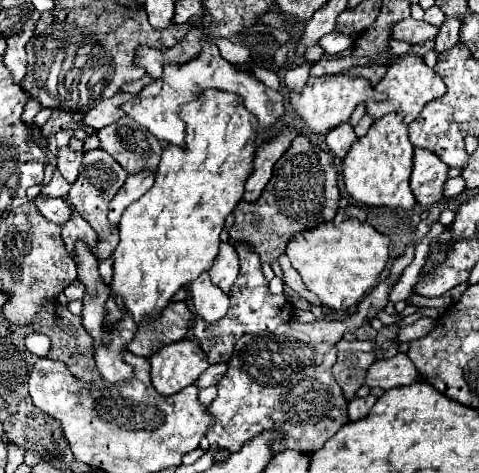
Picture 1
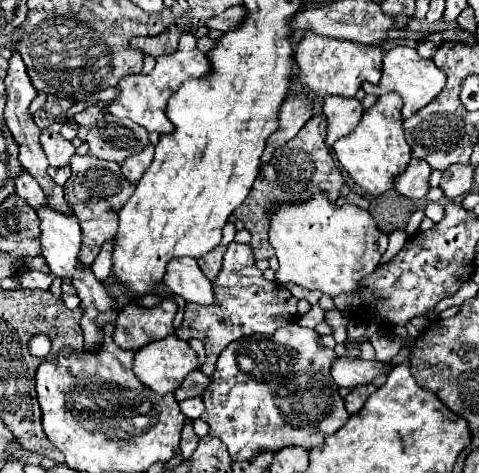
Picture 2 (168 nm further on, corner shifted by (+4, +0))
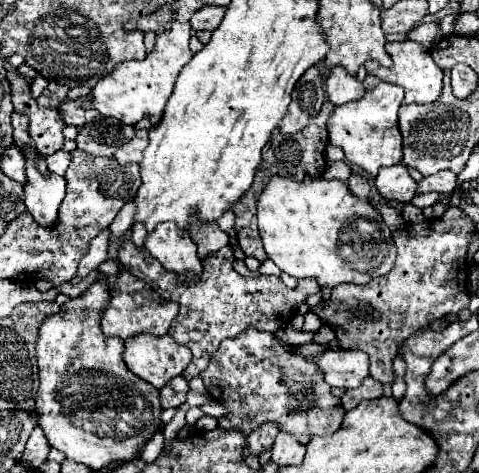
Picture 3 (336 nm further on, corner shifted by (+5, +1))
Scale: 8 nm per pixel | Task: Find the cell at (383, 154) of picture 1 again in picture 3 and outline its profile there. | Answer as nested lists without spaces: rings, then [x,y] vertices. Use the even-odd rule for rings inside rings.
[[[380,82],[374,90],[366,90],[360,100],[336,106],[328,120],[330,144],[340,146],[346,160],[360,166],[370,176],[376,176],[382,166],[398,164],[402,160],[402,134],[398,130],[398,108],[402,98],[402,88]]]

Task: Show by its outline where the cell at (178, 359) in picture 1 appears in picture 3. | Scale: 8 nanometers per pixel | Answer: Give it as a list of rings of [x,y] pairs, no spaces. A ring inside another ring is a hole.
[[[134,336],[124,344],[124,362],[130,372],[162,388],[172,378],[180,376],[192,360],[192,354],[186,346],[174,342],[166,336]]]

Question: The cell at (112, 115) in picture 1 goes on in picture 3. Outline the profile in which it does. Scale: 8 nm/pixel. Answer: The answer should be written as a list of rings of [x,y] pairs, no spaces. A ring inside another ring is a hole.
[[[64,100],[58,106],[64,124],[74,124],[74,126],[82,126],[88,122],[88,112],[80,106],[74,106],[74,100]]]

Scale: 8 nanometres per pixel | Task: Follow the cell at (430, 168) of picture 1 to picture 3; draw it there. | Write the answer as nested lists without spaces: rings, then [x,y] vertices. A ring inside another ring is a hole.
[[[400,164],[382,168],[382,172],[378,172],[374,184],[382,198],[394,200],[394,202],[404,202],[404,204],[410,202],[416,192],[416,182],[408,174],[408,168],[400,166]]]

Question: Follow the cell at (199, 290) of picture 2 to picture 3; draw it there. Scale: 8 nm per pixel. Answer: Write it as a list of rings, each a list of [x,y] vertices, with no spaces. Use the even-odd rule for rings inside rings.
[[[170,222],[158,224],[158,228],[146,236],[144,246],[166,270],[174,274],[184,274],[186,270],[196,274],[202,272],[194,240],[190,236],[182,236],[182,232],[178,232]]]

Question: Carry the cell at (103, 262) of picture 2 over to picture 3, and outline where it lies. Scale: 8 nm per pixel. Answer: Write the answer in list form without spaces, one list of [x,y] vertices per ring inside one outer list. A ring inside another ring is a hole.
[[[130,200],[110,224],[110,238],[124,238],[134,224],[132,218],[134,218],[134,200]]]

